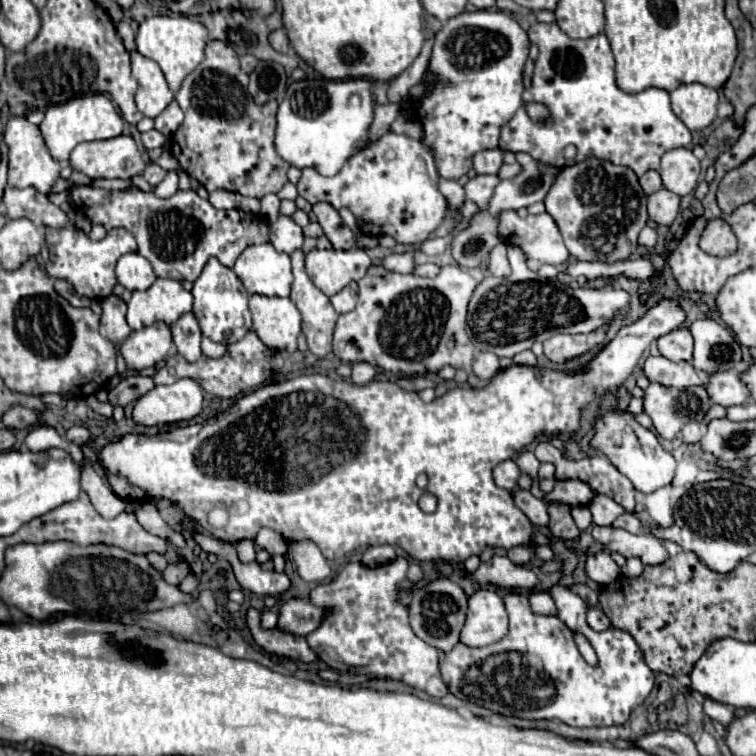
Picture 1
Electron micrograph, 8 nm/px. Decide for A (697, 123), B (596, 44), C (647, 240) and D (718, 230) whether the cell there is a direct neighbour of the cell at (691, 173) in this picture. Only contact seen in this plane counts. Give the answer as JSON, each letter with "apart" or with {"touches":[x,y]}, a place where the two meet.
{"A":"apart","B":{"touches":[668,151]},"C":"apart","D":"apart"}

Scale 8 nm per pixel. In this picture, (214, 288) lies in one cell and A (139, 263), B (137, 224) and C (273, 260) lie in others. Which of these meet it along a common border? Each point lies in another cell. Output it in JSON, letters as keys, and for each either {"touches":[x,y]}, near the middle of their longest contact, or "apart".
{"A":"apart","B":{"touches":[207,261]},"C":{"touches":[241,281]}}

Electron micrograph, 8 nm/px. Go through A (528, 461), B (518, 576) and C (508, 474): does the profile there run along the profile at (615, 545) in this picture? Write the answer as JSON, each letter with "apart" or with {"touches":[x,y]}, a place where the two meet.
{"A":"apart","B":"apart","C":"apart"}

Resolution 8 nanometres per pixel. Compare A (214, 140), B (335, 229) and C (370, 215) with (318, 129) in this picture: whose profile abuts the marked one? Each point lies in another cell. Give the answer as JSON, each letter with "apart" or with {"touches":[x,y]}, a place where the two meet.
{"A":{"touches":[273,138]},"B":"apart","C":{"touches":[340,169]}}

